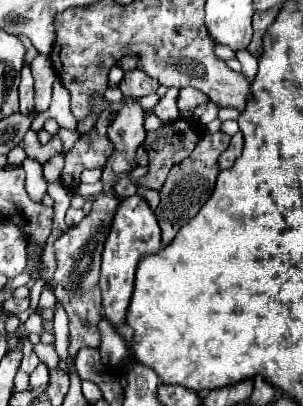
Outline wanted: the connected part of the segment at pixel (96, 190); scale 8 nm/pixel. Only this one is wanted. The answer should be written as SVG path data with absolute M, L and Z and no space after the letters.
M100 180L95 184L82 184L81 183L80 186L78 186L73 191L73 193L79 195L79 191L80 191L81 196L88 197L90 195L100 194L102 190L103 190L103 182Z

